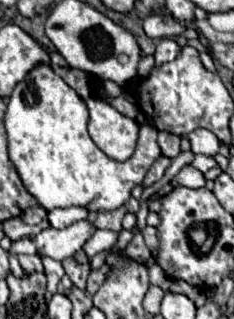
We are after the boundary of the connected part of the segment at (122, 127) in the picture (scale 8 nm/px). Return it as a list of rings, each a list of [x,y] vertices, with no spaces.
[[[92,96],[86,104],[90,110],[88,132],[96,146],[112,160],[128,160],[136,150],[140,124],[120,114],[102,98]]]

